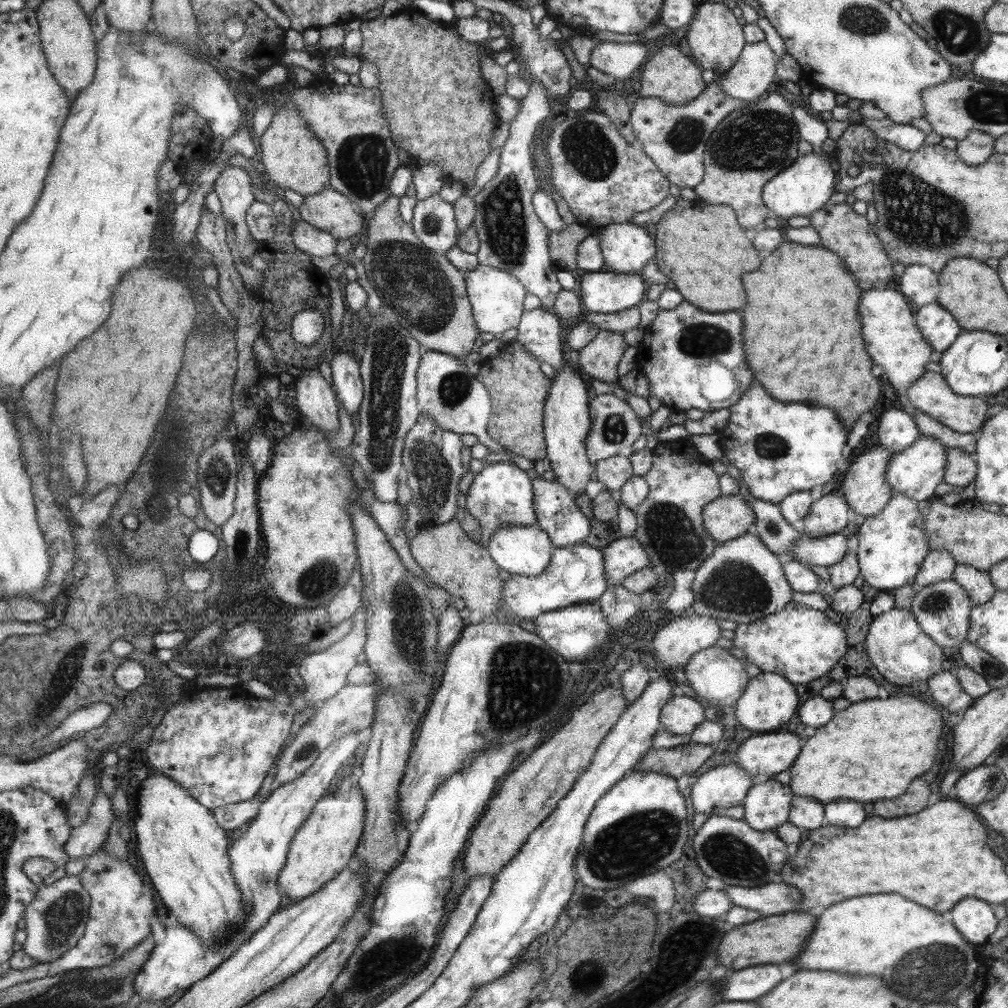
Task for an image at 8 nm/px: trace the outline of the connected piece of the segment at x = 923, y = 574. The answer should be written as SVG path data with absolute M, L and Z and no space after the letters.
M930 550L921 561L913 583L929 586L936 582L949 580L956 567L953 557L946 550Z

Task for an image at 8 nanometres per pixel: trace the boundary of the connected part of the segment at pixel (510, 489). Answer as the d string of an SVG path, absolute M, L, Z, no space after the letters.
M509 461L484 465L483 469L473 475L471 484L465 494L465 510L478 520L480 539L477 544L485 546L488 538L501 526L527 526L535 522L533 507L531 504L532 480L527 478L523 470Z

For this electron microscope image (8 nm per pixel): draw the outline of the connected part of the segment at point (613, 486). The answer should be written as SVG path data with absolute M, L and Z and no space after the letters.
M616 455L595 462L596 480L601 482L605 490L619 490L628 478L633 476L631 460L627 456Z

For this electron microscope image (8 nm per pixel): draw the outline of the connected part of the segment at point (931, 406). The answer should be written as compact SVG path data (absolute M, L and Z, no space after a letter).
M925 371L912 382L908 388L906 399L917 411L927 414L947 429L964 436L969 433L979 432L981 426L984 425L984 414L988 407L985 400L981 398L967 398L967 396L953 394L948 387L948 383L945 382L944 375L933 371Z

